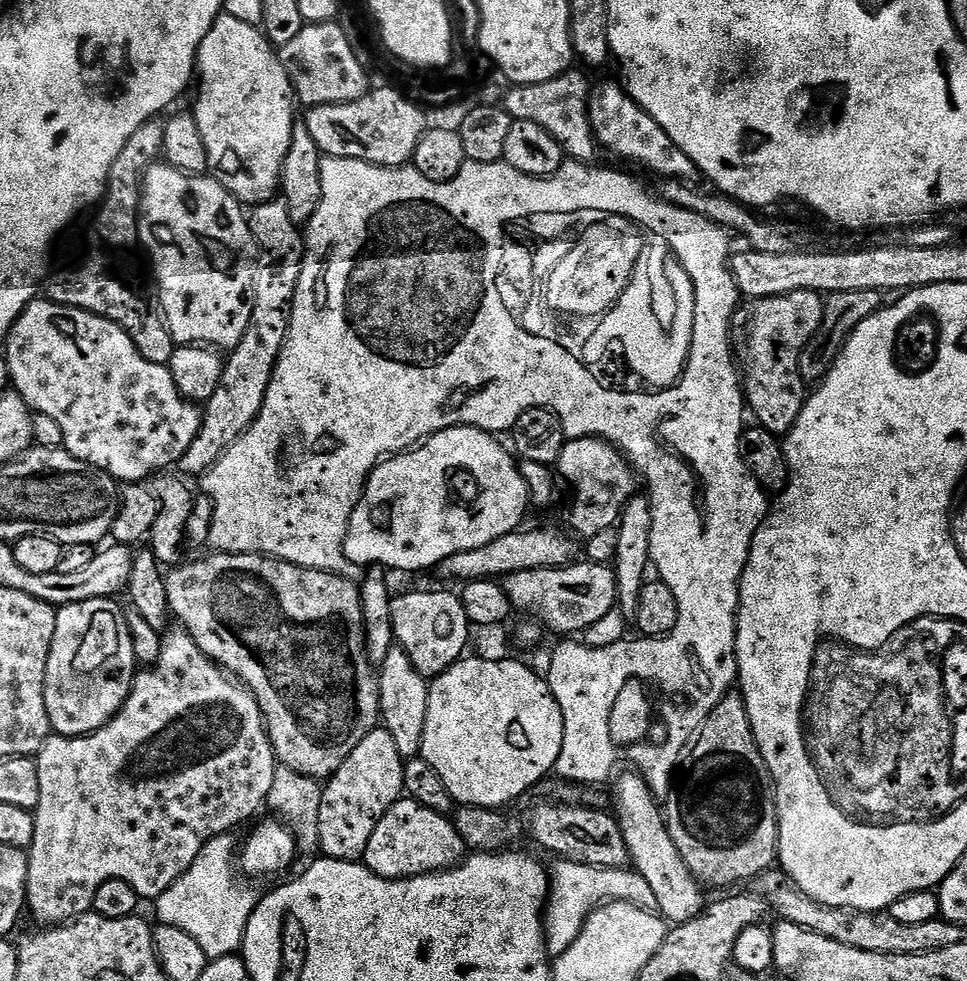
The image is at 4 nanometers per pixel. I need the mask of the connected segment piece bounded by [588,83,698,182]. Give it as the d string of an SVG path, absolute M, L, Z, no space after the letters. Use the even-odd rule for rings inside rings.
M619 83L600 84L588 94L588 121L597 145L604 148L616 160L625 160L644 172L659 178L675 178L681 182L692 182L698 169L691 158L638 106Z

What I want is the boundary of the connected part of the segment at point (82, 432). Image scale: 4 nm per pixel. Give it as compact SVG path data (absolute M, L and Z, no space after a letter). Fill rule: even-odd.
M34 298L12 323L6 347L14 391L33 413L58 422L65 452L92 468L107 472L117 482L134 484L167 473L171 464L172 467L179 465L186 450L190 450L190 442L198 438L201 409L180 393L168 365L146 362L132 339L105 316L55 304L47 298Z

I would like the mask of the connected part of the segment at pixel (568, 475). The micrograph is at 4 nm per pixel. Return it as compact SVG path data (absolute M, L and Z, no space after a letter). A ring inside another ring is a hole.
M595 436L568 440L565 443L558 461L558 475L567 487L569 484L576 491L570 528L580 538L591 538L594 534L602 534L602 530L616 528L625 506L638 492L637 473L625 460L623 452L607 440Z

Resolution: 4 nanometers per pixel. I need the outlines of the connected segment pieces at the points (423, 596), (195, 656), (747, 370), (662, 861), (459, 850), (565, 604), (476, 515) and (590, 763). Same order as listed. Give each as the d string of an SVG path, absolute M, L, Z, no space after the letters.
M404 592L393 595L392 635L395 643L414 662L414 670L425 678L441 676L447 668L465 655L470 625L459 595L452 592Z
M176 626L165 631L161 639L162 654L158 662L143 670L137 671L136 679L132 681L132 692L126 702L118 710L118 714L106 727L86 736L49 736L42 750L35 757L38 766L38 786L42 794L38 798L38 806L34 809L34 842L28 852L28 899L27 911L40 926L63 926L78 916L86 916L92 912L94 894L98 894L98 886L111 880L132 880L136 892L145 901L155 902L163 892L170 890L174 882L198 858L208 841L235 833L236 827L243 820L248 820L261 807L265 807L270 786L273 785L278 761L272 743L268 737L268 727L264 724L264 715L258 702L247 688L241 686L231 675L208 657L196 645L194 638L183 628Z
M794 290L794 294L753 300L749 308L736 309L734 356L742 369L746 408L759 427L778 438L787 437L804 409L806 391L800 359L822 326L824 302L819 292Z
M628 770L625 776L617 775L616 789L612 796L616 799L614 815L620 822L620 829L626 838L628 856L631 867L646 883L652 887L654 898L658 898L658 912L669 925L685 924L699 916L706 907L705 889L695 874L688 869L682 854L678 854L678 846L674 846L674 838L668 833L668 821L665 813L658 805L658 798L652 793L643 775L636 770Z
M401 798L374 826L362 857L364 867L387 880L409 880L431 872L446 872L461 863L466 847L453 821L443 812L422 806L417 800Z
M577 562L569 564L567 568L522 570L518 574L503 577L502 583L513 609L517 613L525 612L528 615L525 617L539 622L545 629L551 630L553 628L556 632L566 632L562 634L583 634L587 628L594 626L594 622L598 622L605 614L610 614L614 611L618 604L616 598L616 574L607 564Z
M447 428L438 434L427 437L419 446L401 452L395 456L389 456L381 460L380 465L368 475L361 491L360 498L356 502L356 510L348 523L348 543L346 545L346 560L350 566L364 564L363 566L379 566L385 570L401 568L404 572L420 572L423 568L435 569L446 558L454 554L462 554L466 550L478 550L478 546L490 546L490 542L498 542L506 534L517 531L524 520L524 515L530 509L530 497L526 478L522 478L517 457L507 447L499 444L497 437L491 432L484 432L481 428Z
M634 636L632 640L625 638L614 646L598 648L588 647L583 641L574 638L563 640L566 641L553 650L548 672L546 671L548 685L563 712L564 724L563 752L559 755L554 770L559 774L559 779L578 786L598 784L613 777L614 766L618 764L618 748L616 744L608 744L604 736L602 738L598 736L598 732L604 730L606 718L602 716L602 710L596 706L596 696L592 698L592 690L586 692L584 684L580 682L586 678L578 678L578 676L612 672L612 674L620 674L620 678L626 678L634 672L632 662L634 650L638 650L638 646L650 646L652 638Z

